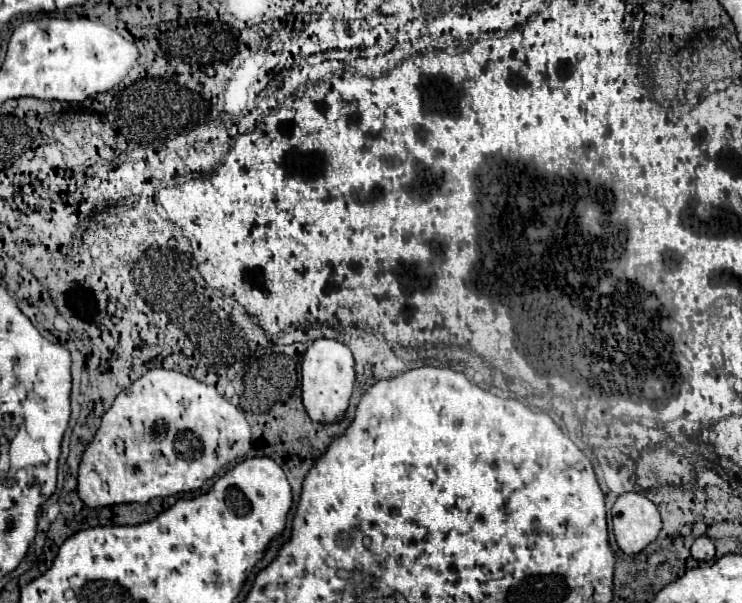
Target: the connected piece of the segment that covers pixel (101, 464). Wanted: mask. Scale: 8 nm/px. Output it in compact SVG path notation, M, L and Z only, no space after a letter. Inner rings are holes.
M150 369L124 389L114 405L102 415L102 423L82 453L78 469L78 497L88 507L108 507L118 503L148 503L156 497L170 497L200 489L228 461L250 449L250 425L240 409L226 401L214 387L204 385L184 373L170 369Z

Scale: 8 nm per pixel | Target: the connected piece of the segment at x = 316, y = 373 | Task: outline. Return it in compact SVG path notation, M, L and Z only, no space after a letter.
M318 339L308 345L302 361L302 401L312 421L318 423L338 423L344 419L352 391L354 391L356 371L352 351L334 339Z

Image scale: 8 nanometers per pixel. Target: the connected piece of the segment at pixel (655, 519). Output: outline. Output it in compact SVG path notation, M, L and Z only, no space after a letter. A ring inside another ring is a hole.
M624 493L612 507L612 527L618 547L626 555L632 555L658 537L662 519L650 499L640 493Z

